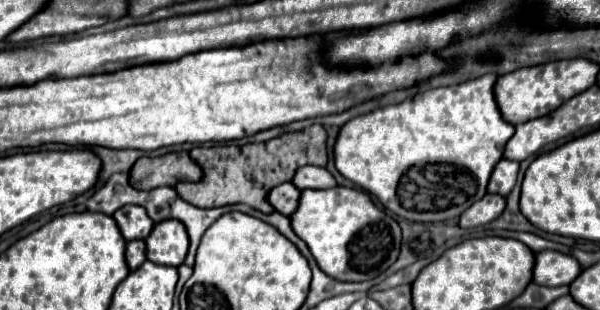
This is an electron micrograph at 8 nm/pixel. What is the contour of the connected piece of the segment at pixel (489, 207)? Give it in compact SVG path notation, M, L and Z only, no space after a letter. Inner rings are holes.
M483 196L477 204L473 204L471 208L467 208L461 218L459 218L459 226L461 228L473 228L473 226L481 226L487 224L491 220L495 220L505 208L505 198L503 196Z

